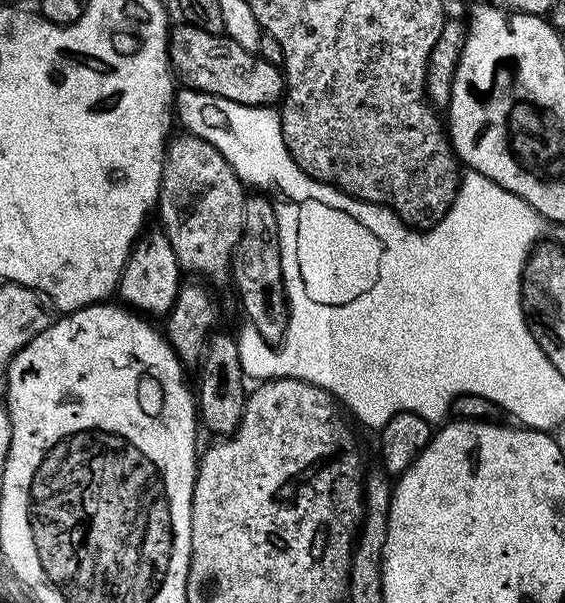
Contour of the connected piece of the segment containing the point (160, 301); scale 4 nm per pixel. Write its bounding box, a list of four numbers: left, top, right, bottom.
[116,227,184,315]

